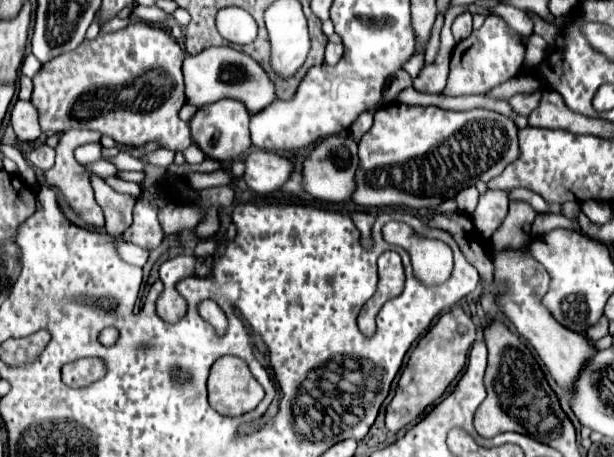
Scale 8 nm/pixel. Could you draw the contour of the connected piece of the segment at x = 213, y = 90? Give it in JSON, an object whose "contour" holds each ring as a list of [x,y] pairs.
{"contour":[[[231,46],[207,48],[201,54],[185,56],[183,76],[185,76],[187,102],[193,106],[205,106],[223,98],[235,98],[245,104],[249,114],[255,114],[255,112],[261,112],[267,104],[275,102],[277,98],[275,84],[269,72],[259,62],[255,62],[255,58]]]}

